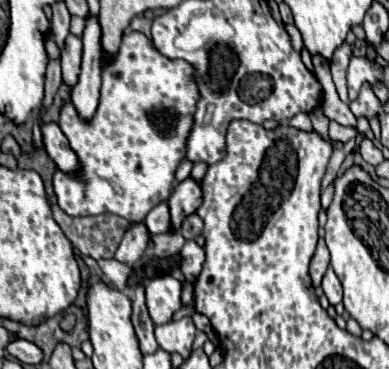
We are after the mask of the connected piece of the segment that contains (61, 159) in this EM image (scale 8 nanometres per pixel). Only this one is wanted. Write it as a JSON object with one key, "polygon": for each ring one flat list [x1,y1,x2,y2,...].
{"polygon":[[45,122,41,124,41,134,43,134,43,146,51,160,61,168,63,172,75,172,77,170,77,156,69,148,69,142,65,140,65,134,55,122]]}

